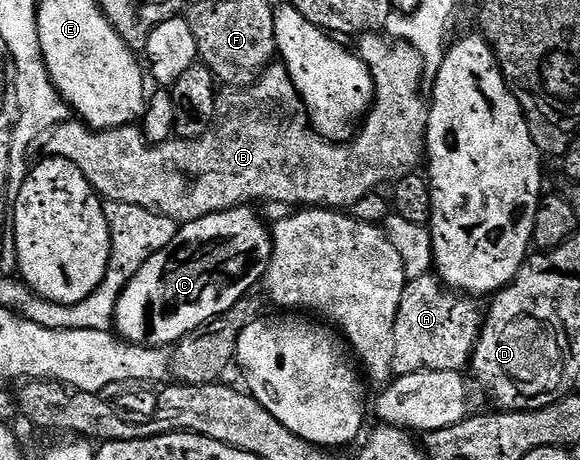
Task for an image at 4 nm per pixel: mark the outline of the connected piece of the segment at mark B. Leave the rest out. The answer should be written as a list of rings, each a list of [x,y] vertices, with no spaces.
[[[366,34],[360,37],[359,44],[361,61],[373,75],[375,94],[373,107],[364,117],[359,131],[348,142],[327,140],[311,130],[310,117],[284,64],[273,62],[256,84],[245,88],[226,87],[217,92],[217,115],[198,140],[174,138],[162,144],[150,144],[137,124],[98,130],[73,118],[49,133],[44,141],[46,153],[75,165],[102,201],[114,200],[127,202],[131,206],[143,206],[143,210],[158,212],[178,222],[198,220],[213,212],[226,212],[229,208],[253,202],[249,200],[322,206],[332,210],[348,209],[365,195],[376,193],[381,188],[380,184],[388,185],[420,169],[417,167],[420,164],[422,167],[427,156],[425,135],[429,125],[429,104],[426,97],[425,100],[421,97],[421,76],[426,75],[421,55],[412,45],[394,42],[381,34]]]

